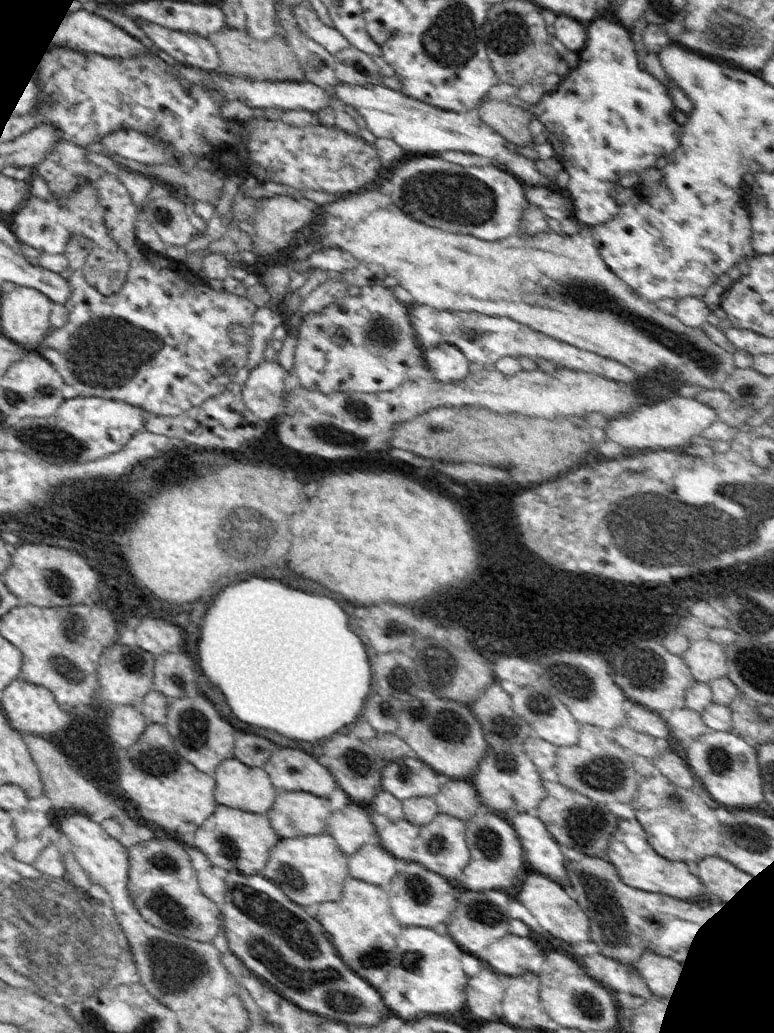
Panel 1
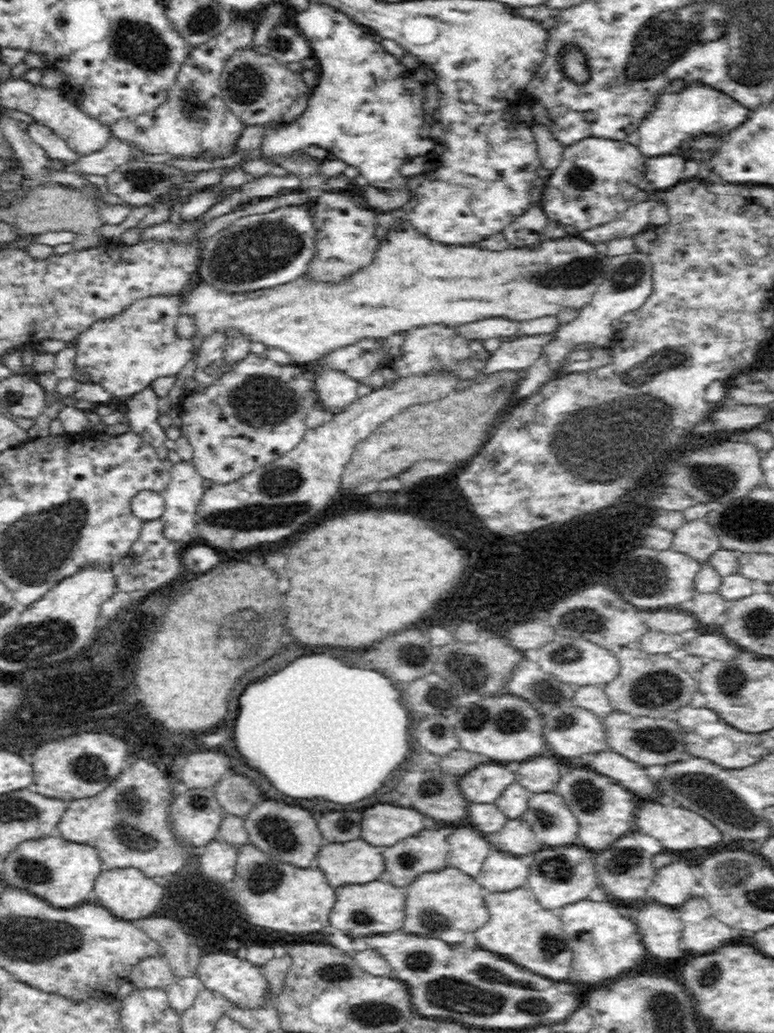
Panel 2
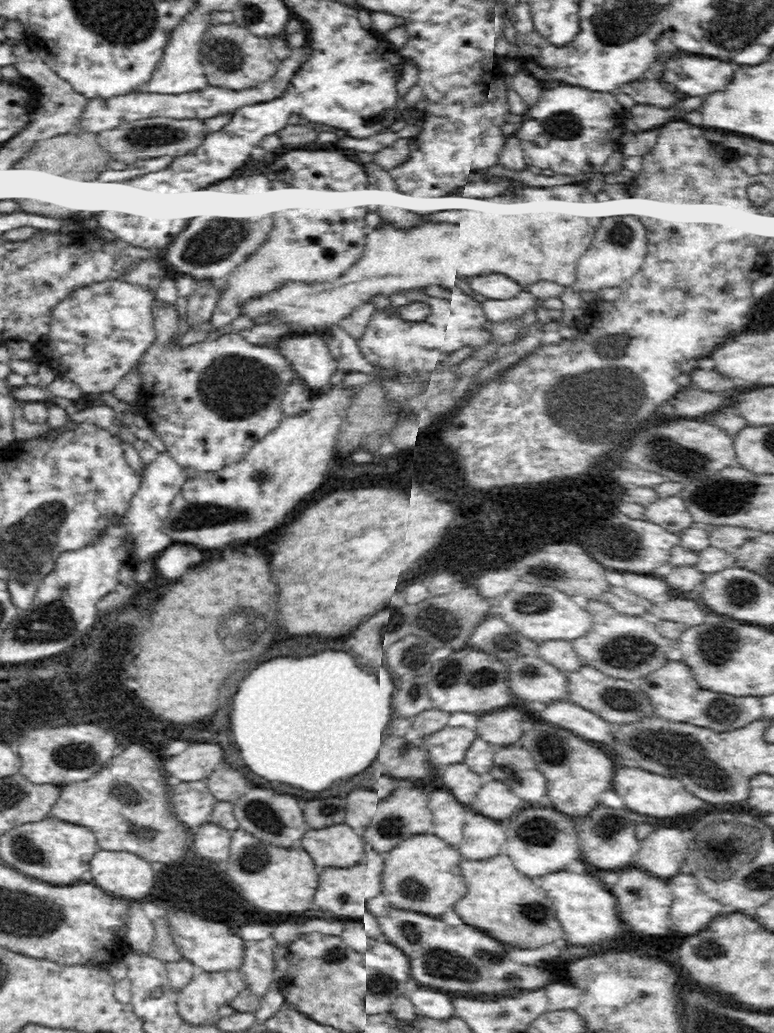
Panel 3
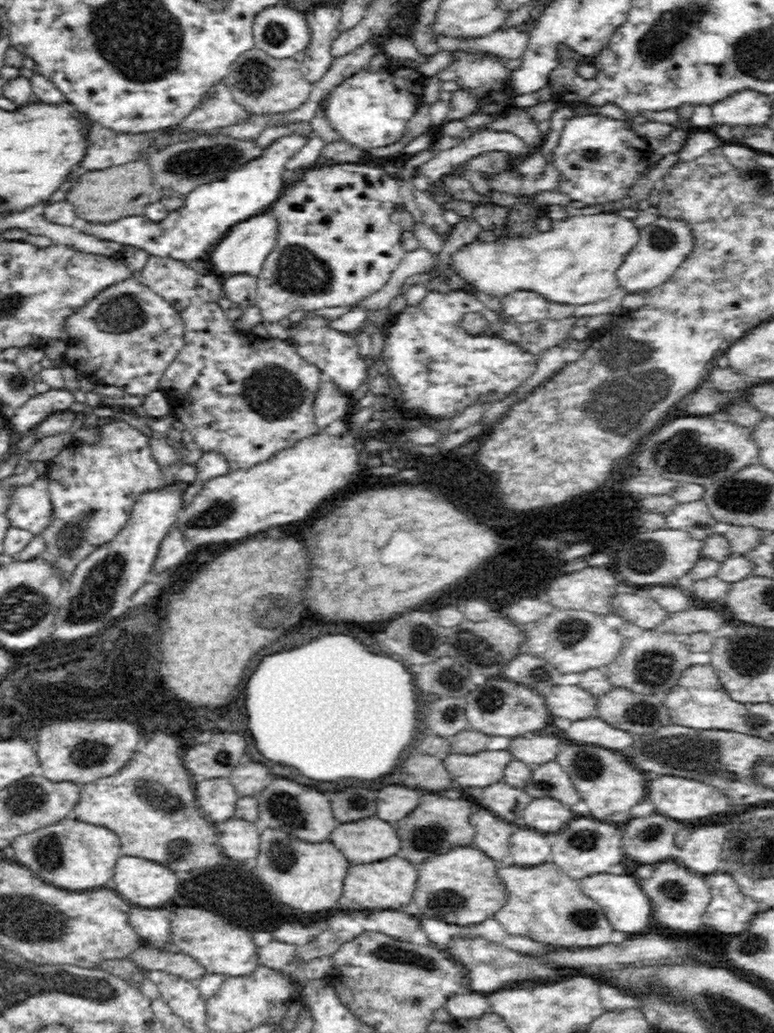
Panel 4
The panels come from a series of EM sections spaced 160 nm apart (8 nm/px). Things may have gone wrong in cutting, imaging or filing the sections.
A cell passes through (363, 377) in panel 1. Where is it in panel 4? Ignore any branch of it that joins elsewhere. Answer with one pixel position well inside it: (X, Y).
(246, 396)

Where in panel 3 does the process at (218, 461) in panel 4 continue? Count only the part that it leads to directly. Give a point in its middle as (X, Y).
(162, 480)

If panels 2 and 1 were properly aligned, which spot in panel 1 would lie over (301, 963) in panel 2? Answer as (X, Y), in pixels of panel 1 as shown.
(148, 844)

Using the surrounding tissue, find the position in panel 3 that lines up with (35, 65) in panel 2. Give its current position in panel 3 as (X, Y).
(16, 26)

